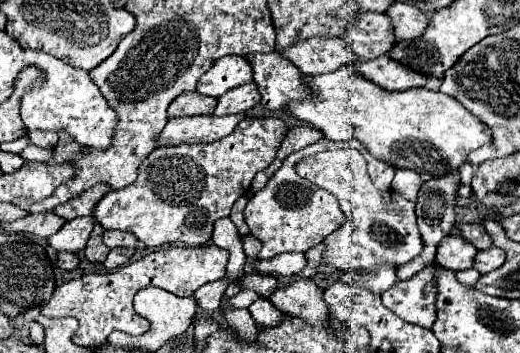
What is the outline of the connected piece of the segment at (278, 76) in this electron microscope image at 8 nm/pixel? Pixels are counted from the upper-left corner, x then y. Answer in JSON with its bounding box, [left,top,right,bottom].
[246,51,310,111]

